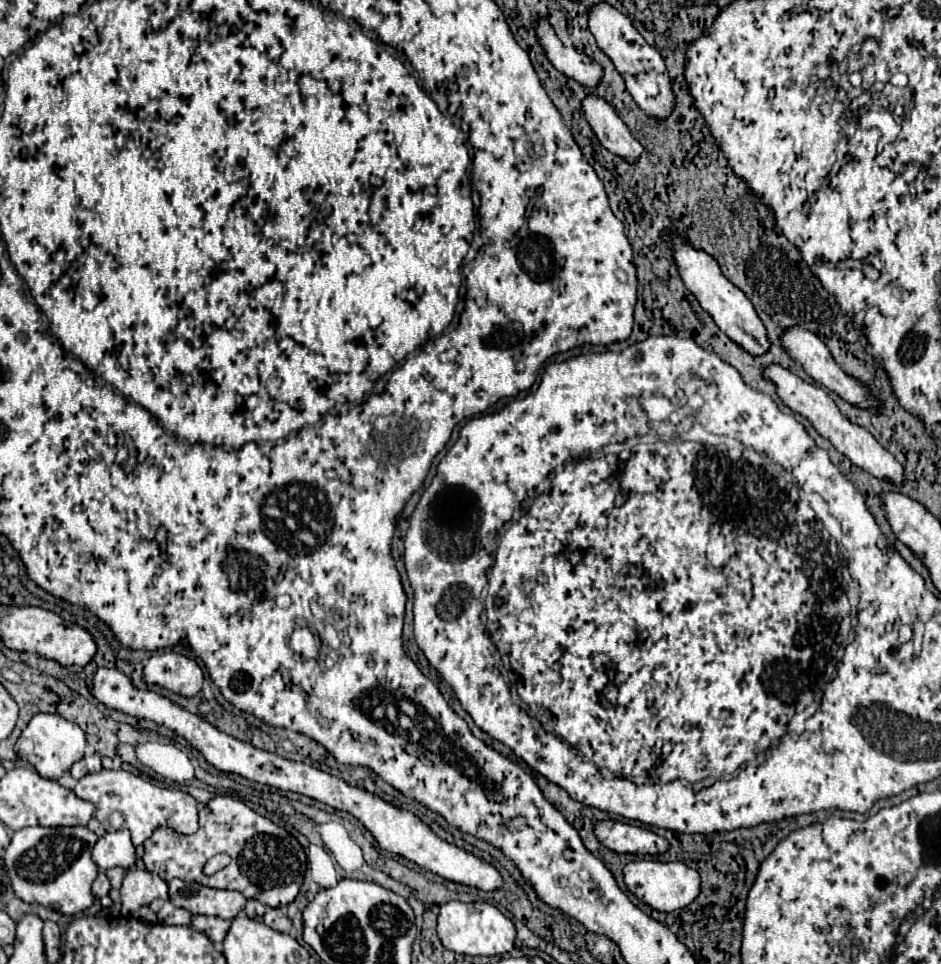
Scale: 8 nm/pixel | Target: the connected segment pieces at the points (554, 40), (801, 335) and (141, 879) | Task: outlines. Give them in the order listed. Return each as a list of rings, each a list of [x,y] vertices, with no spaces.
[[[535,17],[535,33],[539,39],[539,45],[545,49],[547,59],[553,63],[553,67],[559,73],[565,73],[567,77],[579,81],[585,87],[595,87],[599,79],[603,77],[601,65],[591,61],[585,53],[577,49],[565,47],[559,37],[555,35],[551,23],[543,17]]]
[[[793,325],[793,329],[785,329],[785,333],[781,333],[781,347],[789,353],[789,357],[799,363],[807,375],[811,375],[817,383],[821,383],[823,387],[827,387],[829,391],[837,393],[839,397],[843,397],[845,401],[853,403],[853,405],[859,405],[859,407],[877,407],[879,401],[871,399],[871,395],[867,393],[865,385],[859,383],[857,379],[849,377],[837,363],[835,359],[831,357],[829,349],[825,349],[825,343],[815,335],[815,333],[809,333],[807,329],[797,329],[797,325]]]
[[[145,869],[127,871],[121,885],[121,915],[137,915],[143,905],[155,899],[167,899],[167,883]]]

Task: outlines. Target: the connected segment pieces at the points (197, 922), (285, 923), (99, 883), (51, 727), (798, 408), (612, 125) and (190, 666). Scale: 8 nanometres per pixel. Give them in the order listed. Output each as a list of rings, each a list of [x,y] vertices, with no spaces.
[[[195,915],[191,917],[191,927],[195,927],[197,931],[205,933],[215,947],[221,947],[221,941],[225,939],[229,927],[231,927],[231,921],[225,921],[225,919],[219,919],[219,917],[207,917],[207,915]]]
[[[267,907],[267,913],[265,913],[265,923],[275,929],[275,931],[281,931],[281,933],[289,933],[291,931],[291,919],[281,911],[281,909],[271,909]]]
[[[99,871],[97,879],[95,879],[95,883],[93,883],[93,895],[95,895],[95,897],[105,897],[109,891],[111,891],[109,879],[107,879],[107,875],[105,875],[103,871]]]
[[[37,713],[29,725],[23,729],[21,737],[15,743],[17,757],[35,767],[35,771],[45,779],[61,779],[73,763],[83,757],[85,751],[85,733],[77,723],[63,719],[61,715]]]
[[[771,363],[771,365],[763,367],[763,379],[771,381],[775,385],[777,395],[781,397],[785,407],[789,407],[791,411],[803,415],[807,421],[811,421],[811,425],[817,429],[817,433],[821,437],[829,439],[835,445],[835,449],[839,453],[843,453],[845,457],[849,457],[857,467],[869,471],[871,475],[875,475],[879,479],[889,479],[891,483],[897,483],[897,485],[903,483],[903,469],[897,463],[897,459],[887,449],[883,449],[869,431],[865,431],[859,425],[853,425],[845,415],[841,415],[835,401],[827,395],[827,391],[823,391],[823,387],[803,381],[801,377],[797,377],[789,369],[781,367],[779,363]]]
[[[587,95],[581,101],[581,105],[583,105],[585,119],[593,127],[603,147],[607,147],[615,155],[625,157],[629,163],[643,153],[641,143],[631,135],[627,125],[619,119],[617,111],[605,99],[597,95]]]
[[[157,653],[143,667],[143,681],[169,689],[181,697],[195,697],[203,685],[199,665],[179,653]]]

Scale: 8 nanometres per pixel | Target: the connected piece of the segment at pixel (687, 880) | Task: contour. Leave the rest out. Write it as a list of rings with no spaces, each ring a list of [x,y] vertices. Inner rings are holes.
[[[643,859],[643,861],[631,861],[623,867],[623,881],[627,889],[643,903],[647,903],[651,909],[657,911],[677,911],[687,907],[697,895],[699,895],[699,873],[685,863],[679,861],[655,861],[655,859]]]

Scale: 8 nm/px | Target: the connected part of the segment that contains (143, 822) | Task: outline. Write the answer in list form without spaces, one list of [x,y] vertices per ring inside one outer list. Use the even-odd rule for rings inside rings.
[[[103,769],[95,775],[85,775],[75,785],[73,791],[79,799],[91,801],[95,805],[95,817],[103,823],[107,831],[109,831],[111,813],[121,813],[123,823],[119,829],[131,831],[131,839],[135,847],[147,841],[157,827],[169,827],[183,835],[191,835],[197,831],[197,801],[181,789],[159,787],[158,783],[142,775],[133,775],[123,769],[119,771]]]

